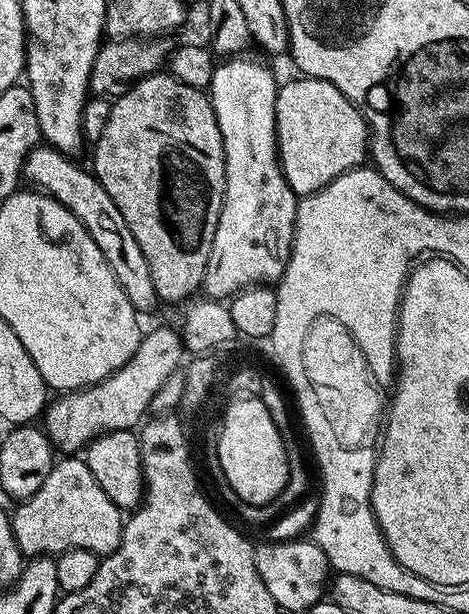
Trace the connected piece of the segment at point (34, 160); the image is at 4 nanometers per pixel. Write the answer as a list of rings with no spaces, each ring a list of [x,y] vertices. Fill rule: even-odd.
[[[40,145],[27,154],[23,162],[22,178],[27,179],[32,188],[44,195],[53,196],[58,203],[65,205],[85,225],[89,237],[97,241],[97,249],[105,253],[105,261],[109,261],[109,269],[113,269],[113,277],[117,277],[117,285],[129,297],[129,305],[137,313],[151,311],[160,306],[161,300],[157,289],[153,289],[153,273],[149,273],[149,261],[145,261],[145,253],[141,253],[141,245],[133,237],[129,225],[125,225],[125,217],[121,217],[121,209],[113,205],[113,197],[105,193],[101,181],[95,178],[90,170],[75,164],[76,160],[69,155],[62,155],[55,147]]]

